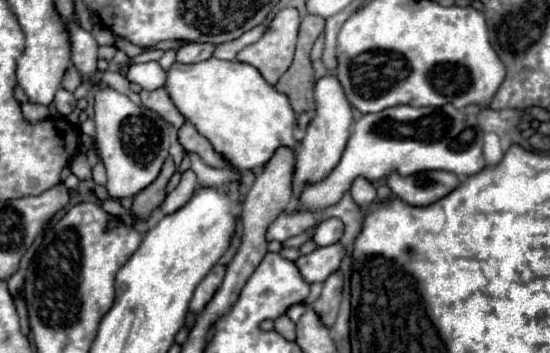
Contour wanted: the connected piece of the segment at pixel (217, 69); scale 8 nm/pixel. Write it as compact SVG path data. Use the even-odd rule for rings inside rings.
M217 58L193 66L173 64L167 72L165 88L179 112L193 122L199 134L213 144L213 150L239 172L263 168L281 146L291 150L299 146L293 134L297 122L289 98L267 84L259 70L249 64Z

